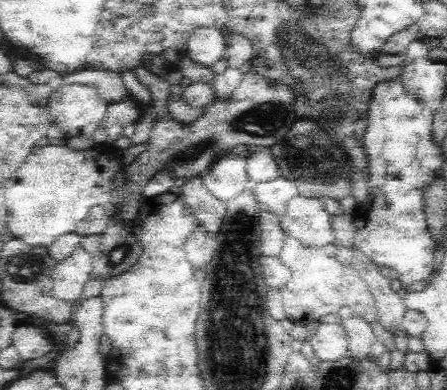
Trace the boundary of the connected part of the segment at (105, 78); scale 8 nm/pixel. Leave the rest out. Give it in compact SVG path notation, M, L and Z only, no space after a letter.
M84 68L63 76L63 82L92 86L108 103L123 102L130 96L123 82L122 73L113 71Z

